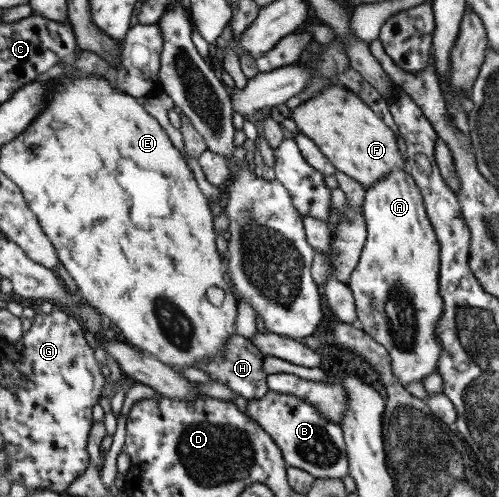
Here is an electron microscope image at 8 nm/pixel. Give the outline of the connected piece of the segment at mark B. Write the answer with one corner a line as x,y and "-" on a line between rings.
270,389
264,398
258,400
248,400
247,411
248,417
258,422
269,432
278,446
284,453
285,461
288,466
294,467
308,474
315,479
342,479
347,474
347,456
345,455
345,442
341,427
328,422
326,418
322,418
310,404
304,399
297,396
281,393

